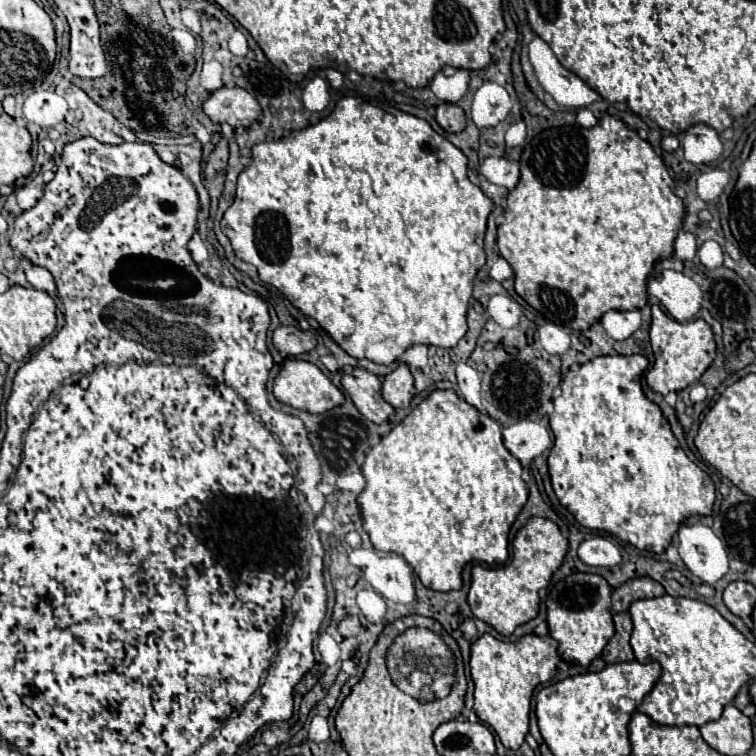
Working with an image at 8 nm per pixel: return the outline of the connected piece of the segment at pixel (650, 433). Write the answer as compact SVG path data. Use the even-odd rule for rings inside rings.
M634 354L634 356L598 356L598 358L592 358L590 362L578 366L578 370L570 370L564 376L564 380L560 384L560 390L554 396L554 414L550 416L550 428L552 428L552 434L554 434L554 446L552 446L550 456L548 456L548 472L550 472L550 478L552 478L552 488L554 488L560 504L582 526L592 528L592 530L606 530L606 532L618 536L620 540L630 542L638 550L650 550L650 552L662 554L670 546L672 536L676 534L676 530L680 528L682 522L686 522L690 516L708 516L712 512L712 506L714 506L714 500L716 500L716 490L714 490L712 478L704 470L700 470L684 454L684 450L680 448L678 440L674 438L668 422L664 420L660 408L644 396L644 392L642 392L642 374L644 374L646 366L648 366L648 360L644 356L640 356L640 354Z

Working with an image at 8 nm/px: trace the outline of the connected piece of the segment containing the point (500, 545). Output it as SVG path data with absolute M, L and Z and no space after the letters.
M432 390L366 454L362 474L366 488L358 496L358 506L370 542L376 550L402 554L426 588L458 590L460 572L472 560L494 566L506 562L510 526L528 500L522 466L502 444L502 426L480 414L454 390Z

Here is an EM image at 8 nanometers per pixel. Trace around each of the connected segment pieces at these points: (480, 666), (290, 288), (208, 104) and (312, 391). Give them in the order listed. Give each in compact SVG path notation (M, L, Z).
M484 634L472 644L470 668L474 680L474 712L484 724L494 728L500 742L510 750L518 750L528 734L532 692L556 674L556 664L560 660L556 646L558 642L554 638L536 634L522 636L518 642L502 642Z
M344 96L318 124L296 130L278 142L260 142L252 148L252 160L238 176L234 202L224 212L220 228L230 238L236 256L248 264L254 264L262 282L276 286L302 314L312 316L344 352L354 358L368 358L376 364L388 366L414 344L452 348L468 330L466 312L468 300L472 296L472 280L478 268L486 264L482 244L486 220L494 210L494 202L468 180L466 164L468 158L464 152L458 150L450 140L436 134L426 120L393 107L380 107L358 96Z
M222 86L218 92L208 96L202 110L210 120L218 124L226 122L232 128L248 128L262 112L258 100L238 86Z
M286 358L278 376L274 378L274 396L278 402L294 406L298 410L306 410L312 414L320 414L324 410L332 410L344 402L344 394L322 374L318 366L306 360L296 360L296 358Z

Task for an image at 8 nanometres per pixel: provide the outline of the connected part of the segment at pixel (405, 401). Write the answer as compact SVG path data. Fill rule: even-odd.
M400 364L392 374L382 378L382 398L394 408L408 408L414 392L414 378L406 364Z

